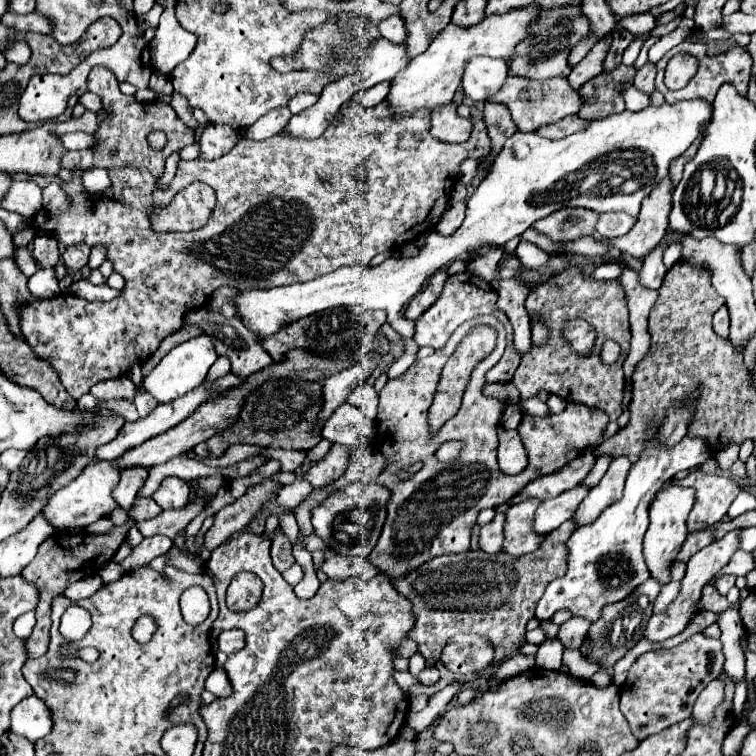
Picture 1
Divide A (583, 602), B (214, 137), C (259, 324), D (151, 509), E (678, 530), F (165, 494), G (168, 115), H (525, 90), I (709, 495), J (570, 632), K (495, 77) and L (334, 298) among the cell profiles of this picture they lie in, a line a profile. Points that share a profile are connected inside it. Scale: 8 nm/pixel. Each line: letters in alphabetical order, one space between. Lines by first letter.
A
B
C L
D
E
F
G
H
I
J
K

